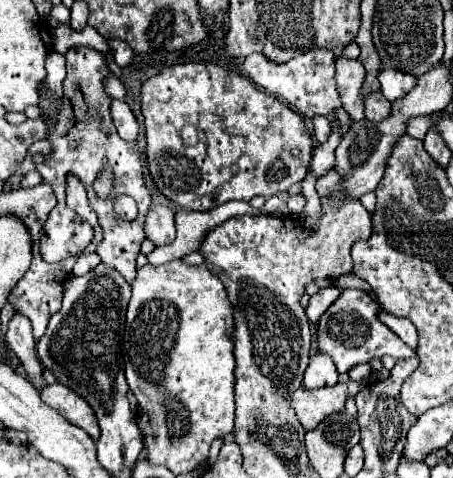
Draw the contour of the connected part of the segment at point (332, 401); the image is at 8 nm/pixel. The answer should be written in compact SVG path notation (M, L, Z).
M340 380L332 388L316 388L316 390L300 386L296 392L288 396L288 400L304 430L314 430L314 426L318 426L322 418L328 418L330 414L344 410L346 396L356 396L362 390L362 386L364 382L352 382L352 380L346 382Z

